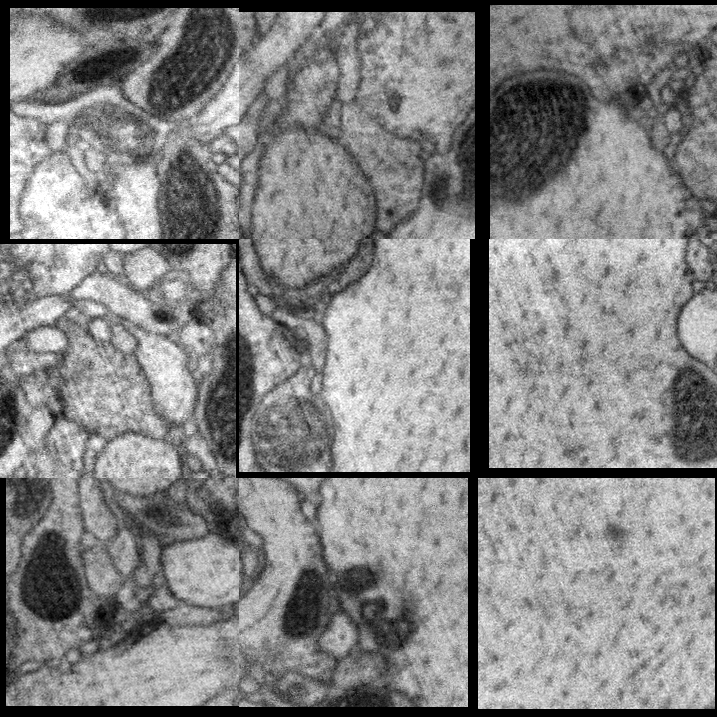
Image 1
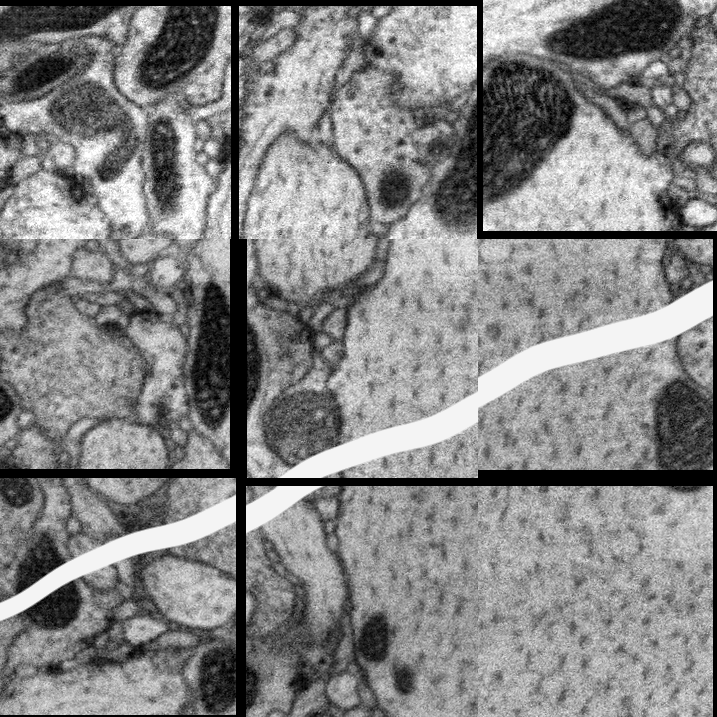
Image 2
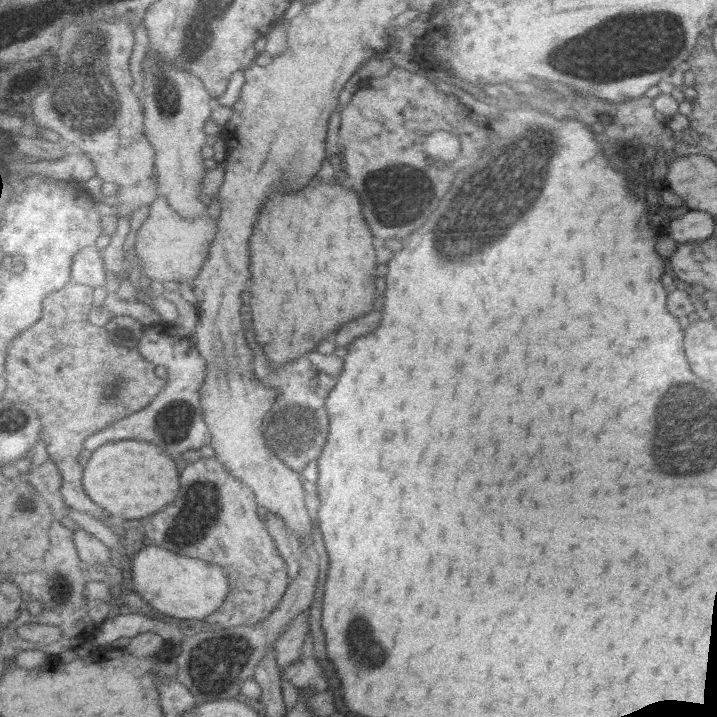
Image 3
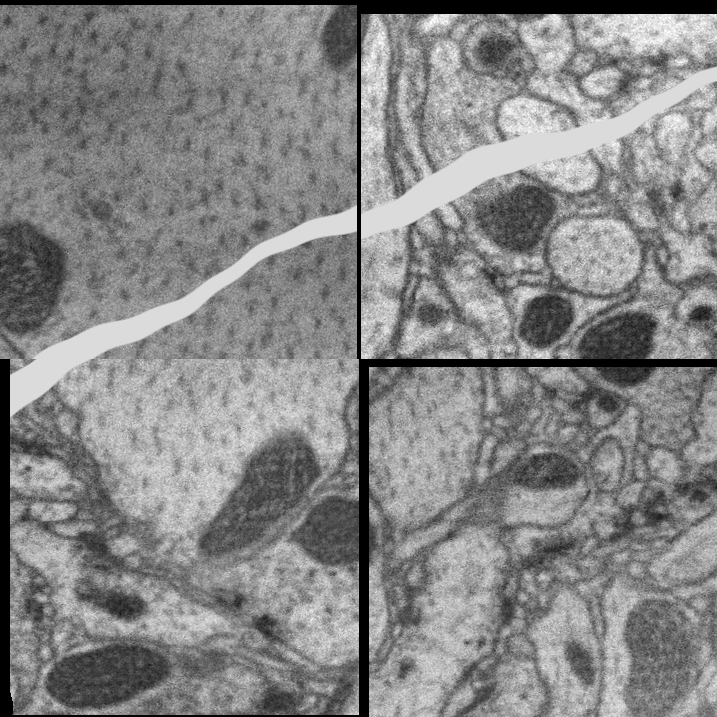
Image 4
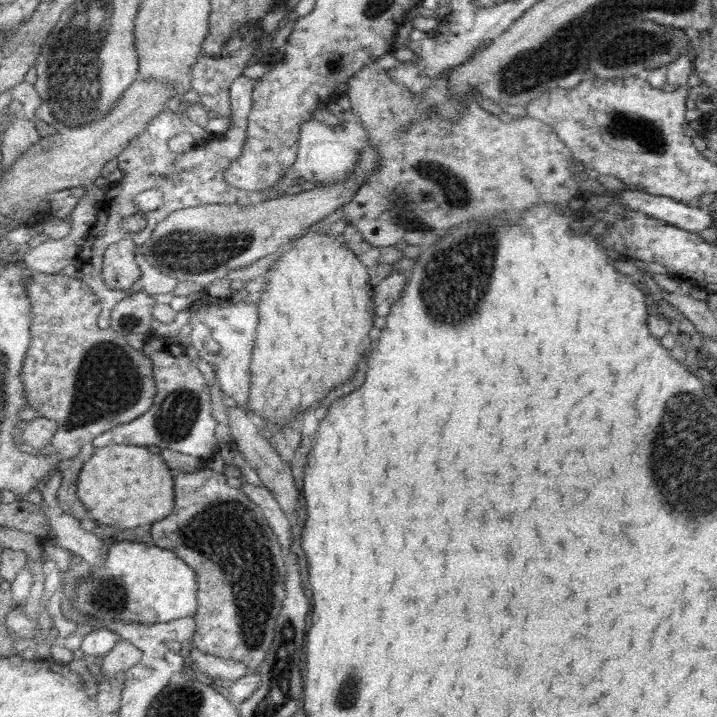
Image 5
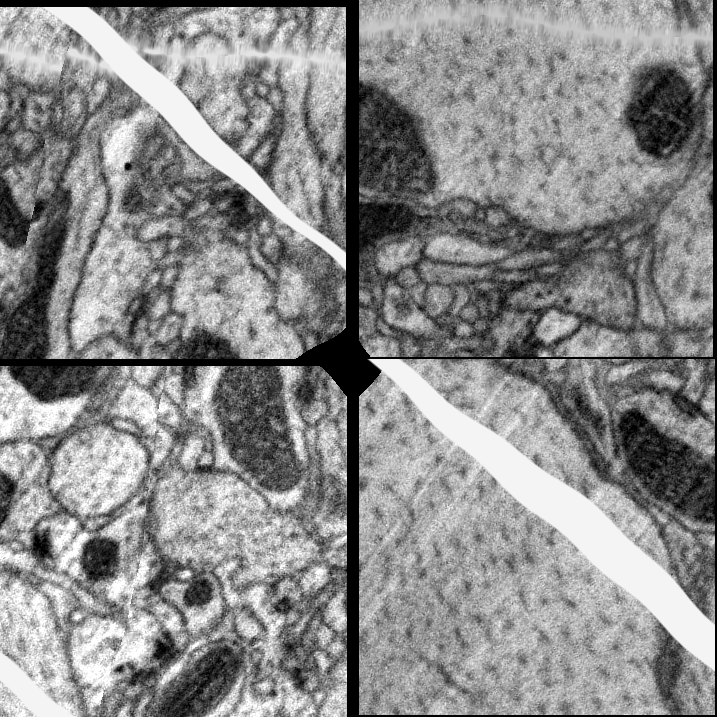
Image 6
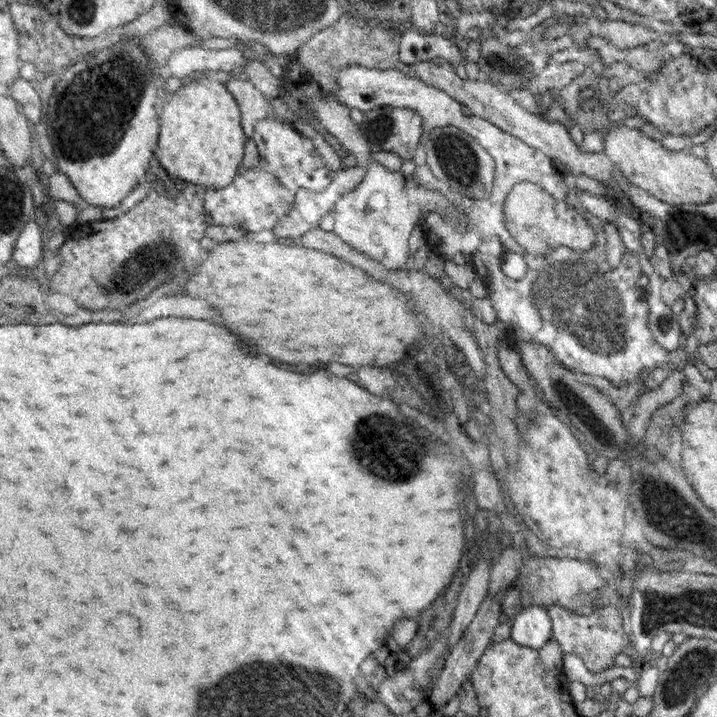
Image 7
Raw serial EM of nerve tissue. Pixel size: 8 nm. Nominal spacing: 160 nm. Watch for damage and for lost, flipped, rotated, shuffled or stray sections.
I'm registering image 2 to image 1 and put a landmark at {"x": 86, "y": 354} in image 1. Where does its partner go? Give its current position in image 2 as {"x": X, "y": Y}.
{"x": 80, "y": 338}

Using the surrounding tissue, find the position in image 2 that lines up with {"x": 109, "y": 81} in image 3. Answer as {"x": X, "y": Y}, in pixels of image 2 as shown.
{"x": 99, "y": 83}

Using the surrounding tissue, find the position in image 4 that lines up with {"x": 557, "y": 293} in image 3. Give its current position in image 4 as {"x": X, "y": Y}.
{"x": 178, "y": 441}

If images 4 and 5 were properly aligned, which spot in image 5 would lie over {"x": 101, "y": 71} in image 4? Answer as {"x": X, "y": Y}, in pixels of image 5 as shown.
{"x": 602, "y": 642}

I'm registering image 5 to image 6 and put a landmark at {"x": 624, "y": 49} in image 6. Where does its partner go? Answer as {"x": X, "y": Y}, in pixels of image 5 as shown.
{"x": 447, "y": 383}

